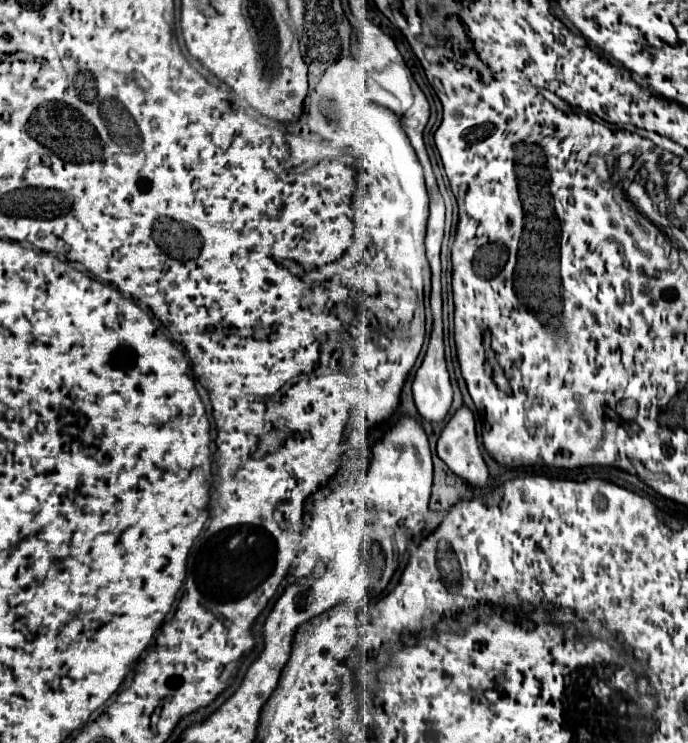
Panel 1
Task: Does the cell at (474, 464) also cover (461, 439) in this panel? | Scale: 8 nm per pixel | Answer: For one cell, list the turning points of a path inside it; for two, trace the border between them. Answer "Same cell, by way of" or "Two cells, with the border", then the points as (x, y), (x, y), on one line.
Same cell, by way of (471, 449)

